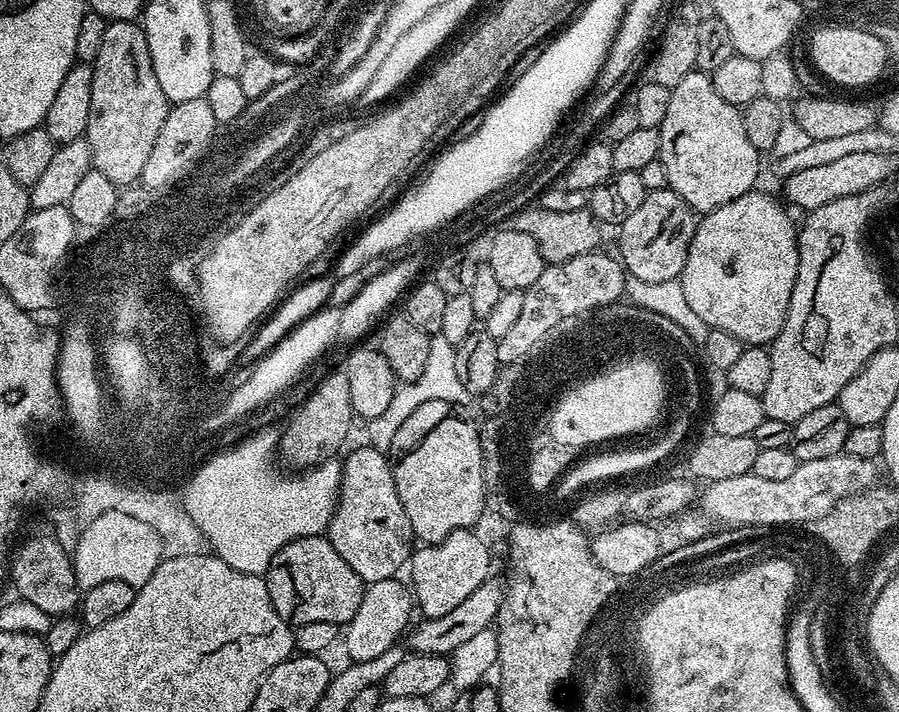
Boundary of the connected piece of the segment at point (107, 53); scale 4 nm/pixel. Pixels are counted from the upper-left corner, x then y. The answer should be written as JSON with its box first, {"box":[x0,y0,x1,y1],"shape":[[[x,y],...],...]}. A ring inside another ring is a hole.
{"box":[86,20,170,186],"shape":[[[131,20],[111,21],[102,34],[98,58],[90,67],[90,122],[86,139],[93,169],[106,174],[117,186],[133,185],[150,159],[150,150],[154,150],[158,130],[162,130],[170,107],[162,86],[158,86],[143,27]]]}

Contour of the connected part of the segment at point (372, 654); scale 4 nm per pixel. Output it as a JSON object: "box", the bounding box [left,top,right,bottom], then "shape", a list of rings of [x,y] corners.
{"box":[342,578,414,664],"shape":[[[393,578],[367,585],[354,618],[350,618],[342,632],[342,645],[344,644],[349,656],[347,659],[354,664],[370,662],[378,658],[378,654],[397,647],[399,640],[396,639],[400,635],[403,637],[406,629],[413,623],[412,612],[414,616],[414,596],[405,581],[403,584],[400,578]]]}

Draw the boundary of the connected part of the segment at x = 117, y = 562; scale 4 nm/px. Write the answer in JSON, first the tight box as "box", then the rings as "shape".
{"box":[72,511,164,591],"shape":[[[106,511],[87,521],[72,548],[76,583],[81,591],[88,591],[106,581],[124,581],[140,587],[153,576],[164,558],[164,545],[158,532],[134,514]]]}

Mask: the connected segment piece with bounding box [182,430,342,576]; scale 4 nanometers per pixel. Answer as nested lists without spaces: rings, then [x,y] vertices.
[[[270,430],[270,453],[240,452],[235,446],[222,450],[222,466],[216,466],[216,484],[206,484],[206,502],[198,502],[198,494],[185,487],[182,492],[182,507],[197,524],[204,536],[207,547],[226,566],[238,570],[242,574],[264,576],[270,562],[282,546],[294,542],[298,538],[318,536],[327,533],[328,523],[336,512],[336,504],[340,501],[342,487],[342,464],[333,458],[324,464],[315,465],[311,470],[300,470],[297,476],[283,476],[276,469],[274,457],[278,452],[278,436]]]

